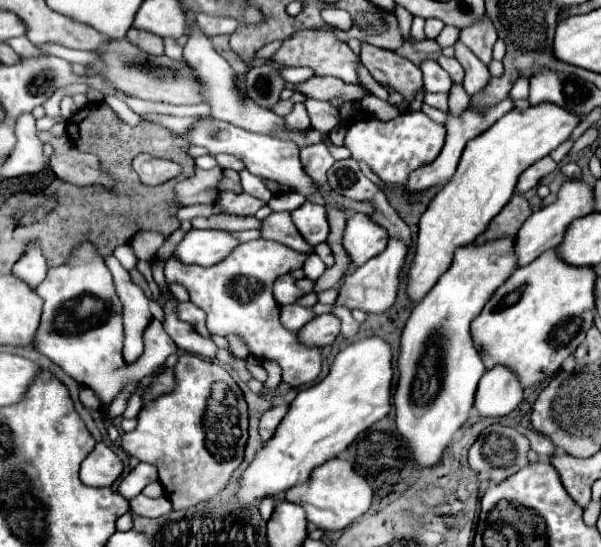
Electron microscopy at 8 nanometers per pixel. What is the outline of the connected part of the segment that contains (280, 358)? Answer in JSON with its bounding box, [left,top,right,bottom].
[165,239,321,387]

